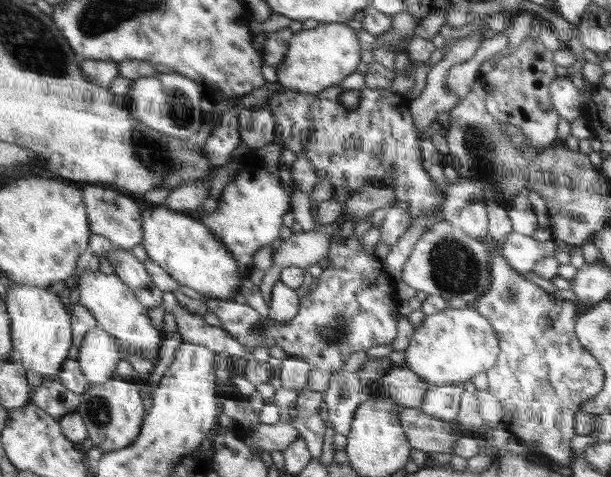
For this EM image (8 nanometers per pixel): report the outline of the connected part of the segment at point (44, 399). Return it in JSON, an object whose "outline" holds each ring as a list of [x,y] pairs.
{"outline":[[[53,379],[43,380],[29,402],[46,410],[52,417],[60,418],[61,415],[77,413],[80,398],[79,394],[70,392],[58,379]]]}

